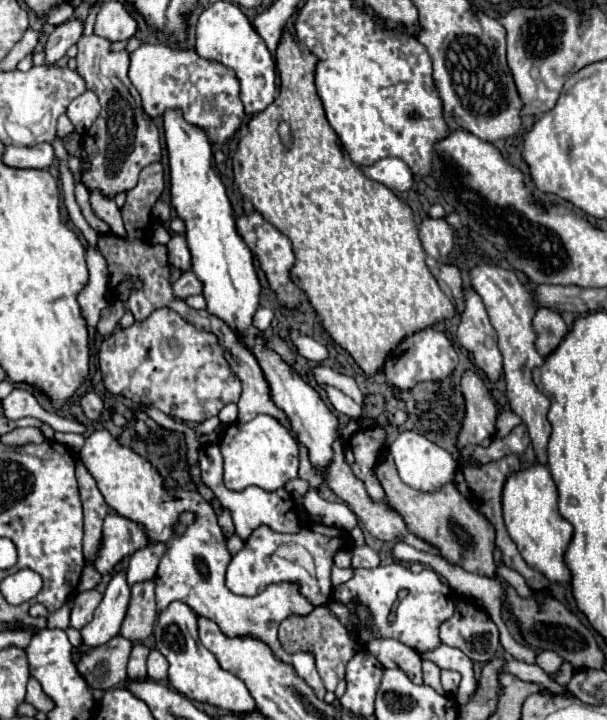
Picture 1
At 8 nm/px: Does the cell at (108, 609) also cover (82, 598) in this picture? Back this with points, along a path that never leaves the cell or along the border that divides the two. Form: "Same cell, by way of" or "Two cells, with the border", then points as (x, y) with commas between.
Two cells, with the border (80, 632), (94, 618), (94, 613), (96, 612), (98, 605), (100, 605), (100, 603), (102, 602), (103, 595)

